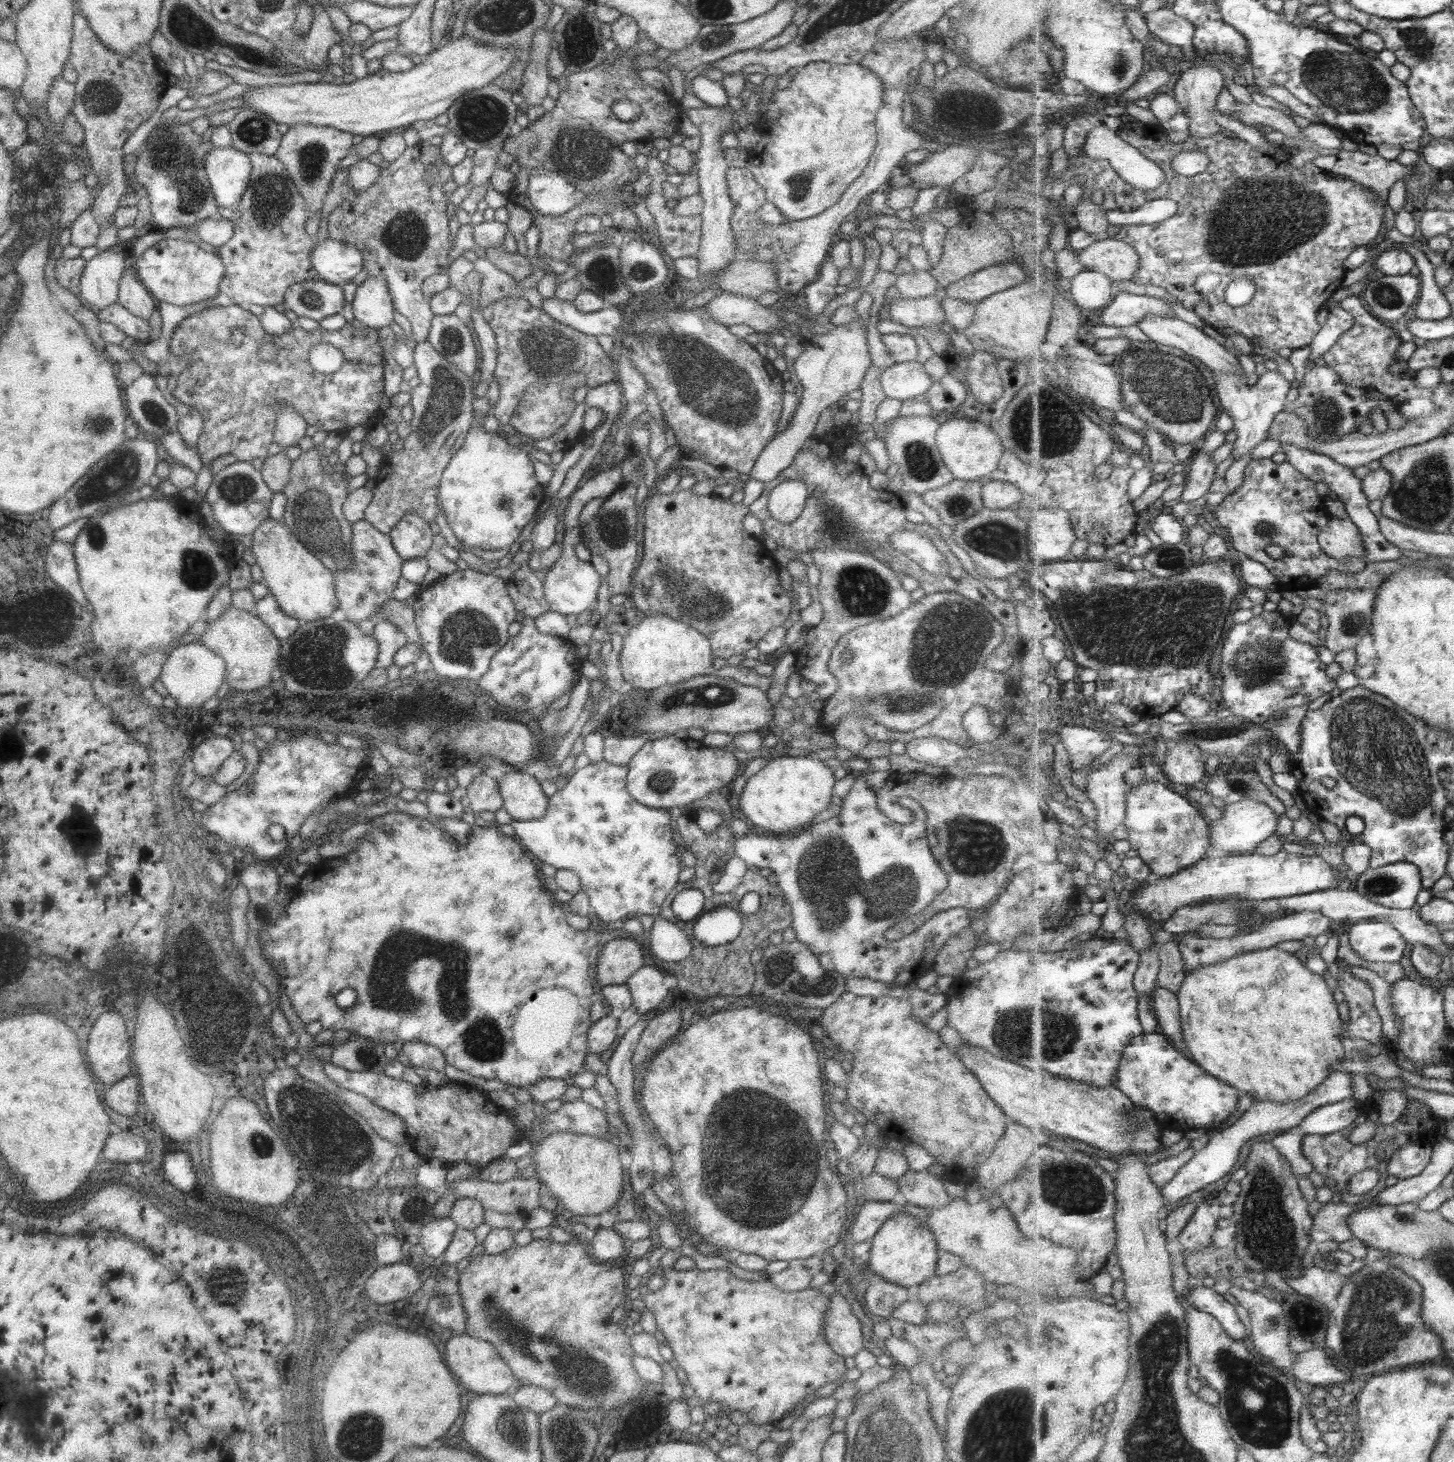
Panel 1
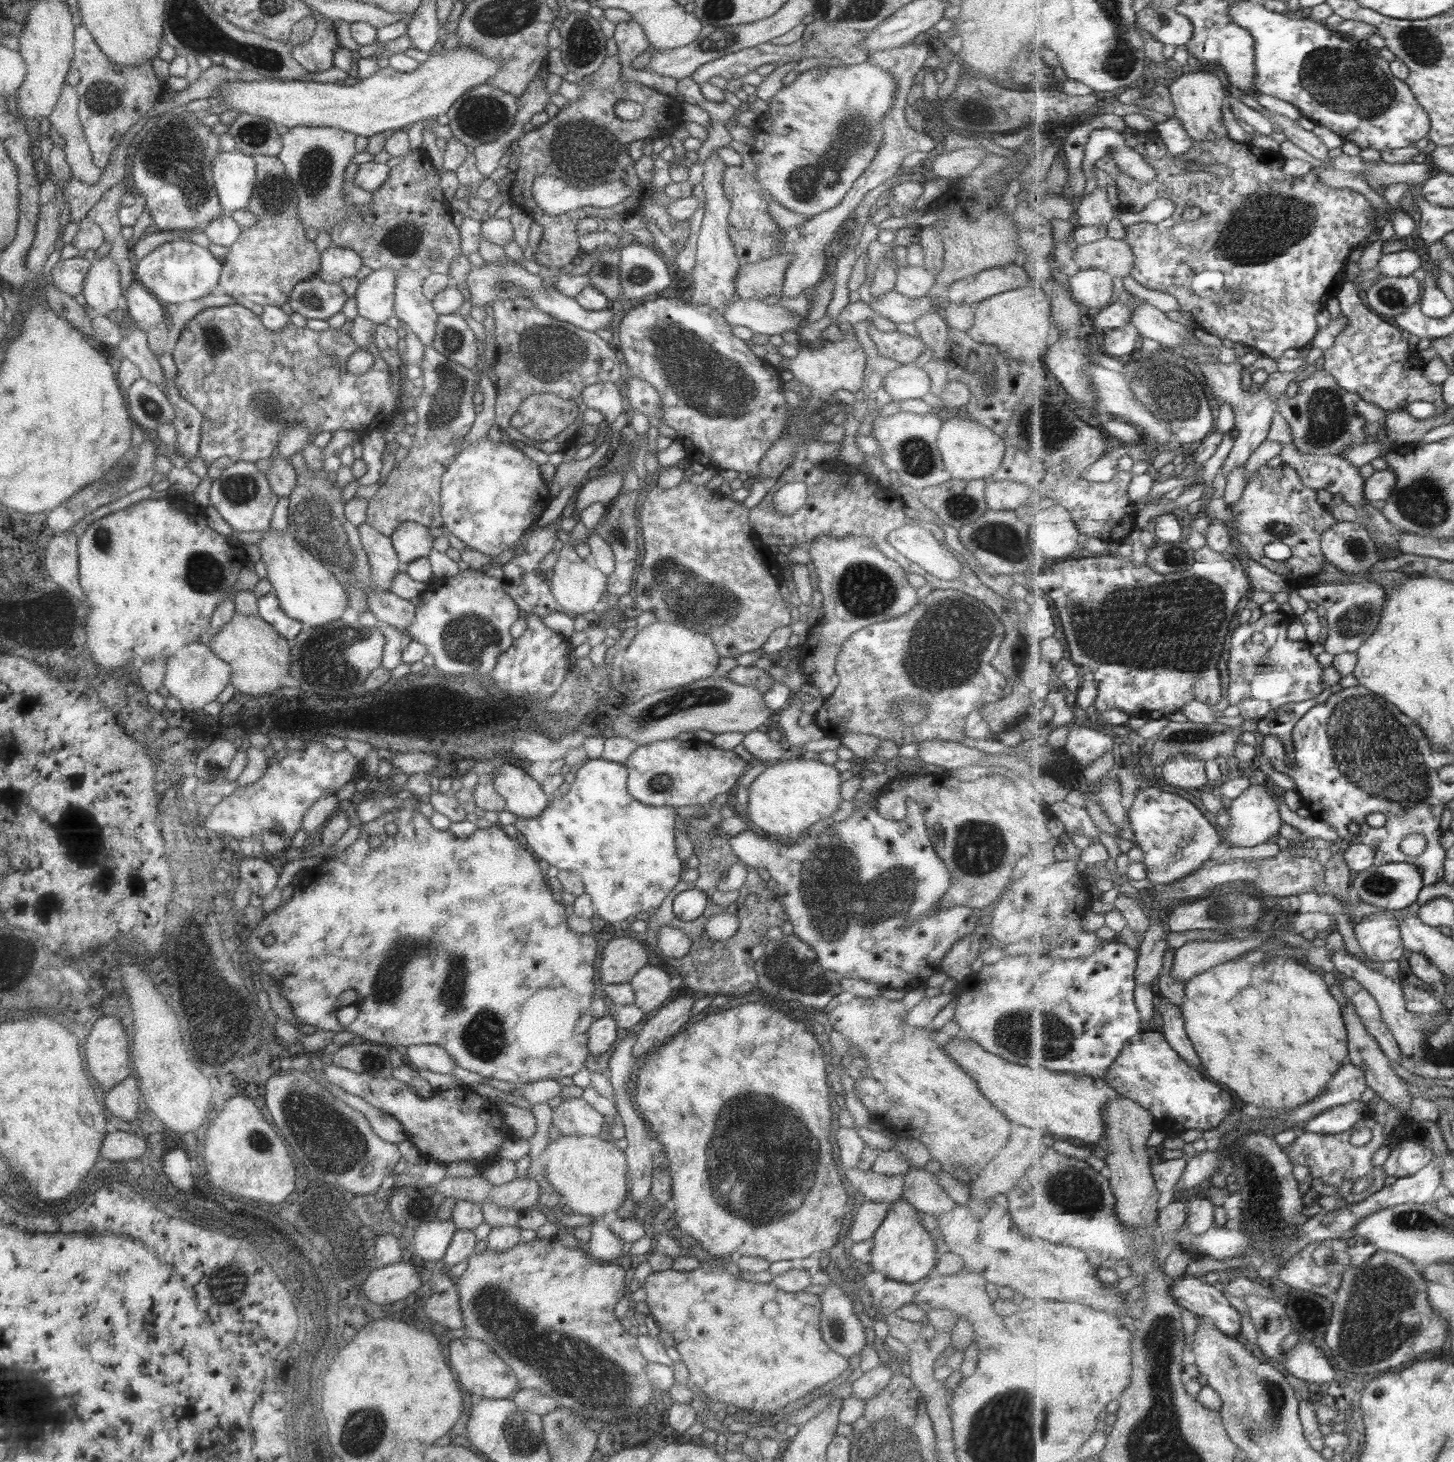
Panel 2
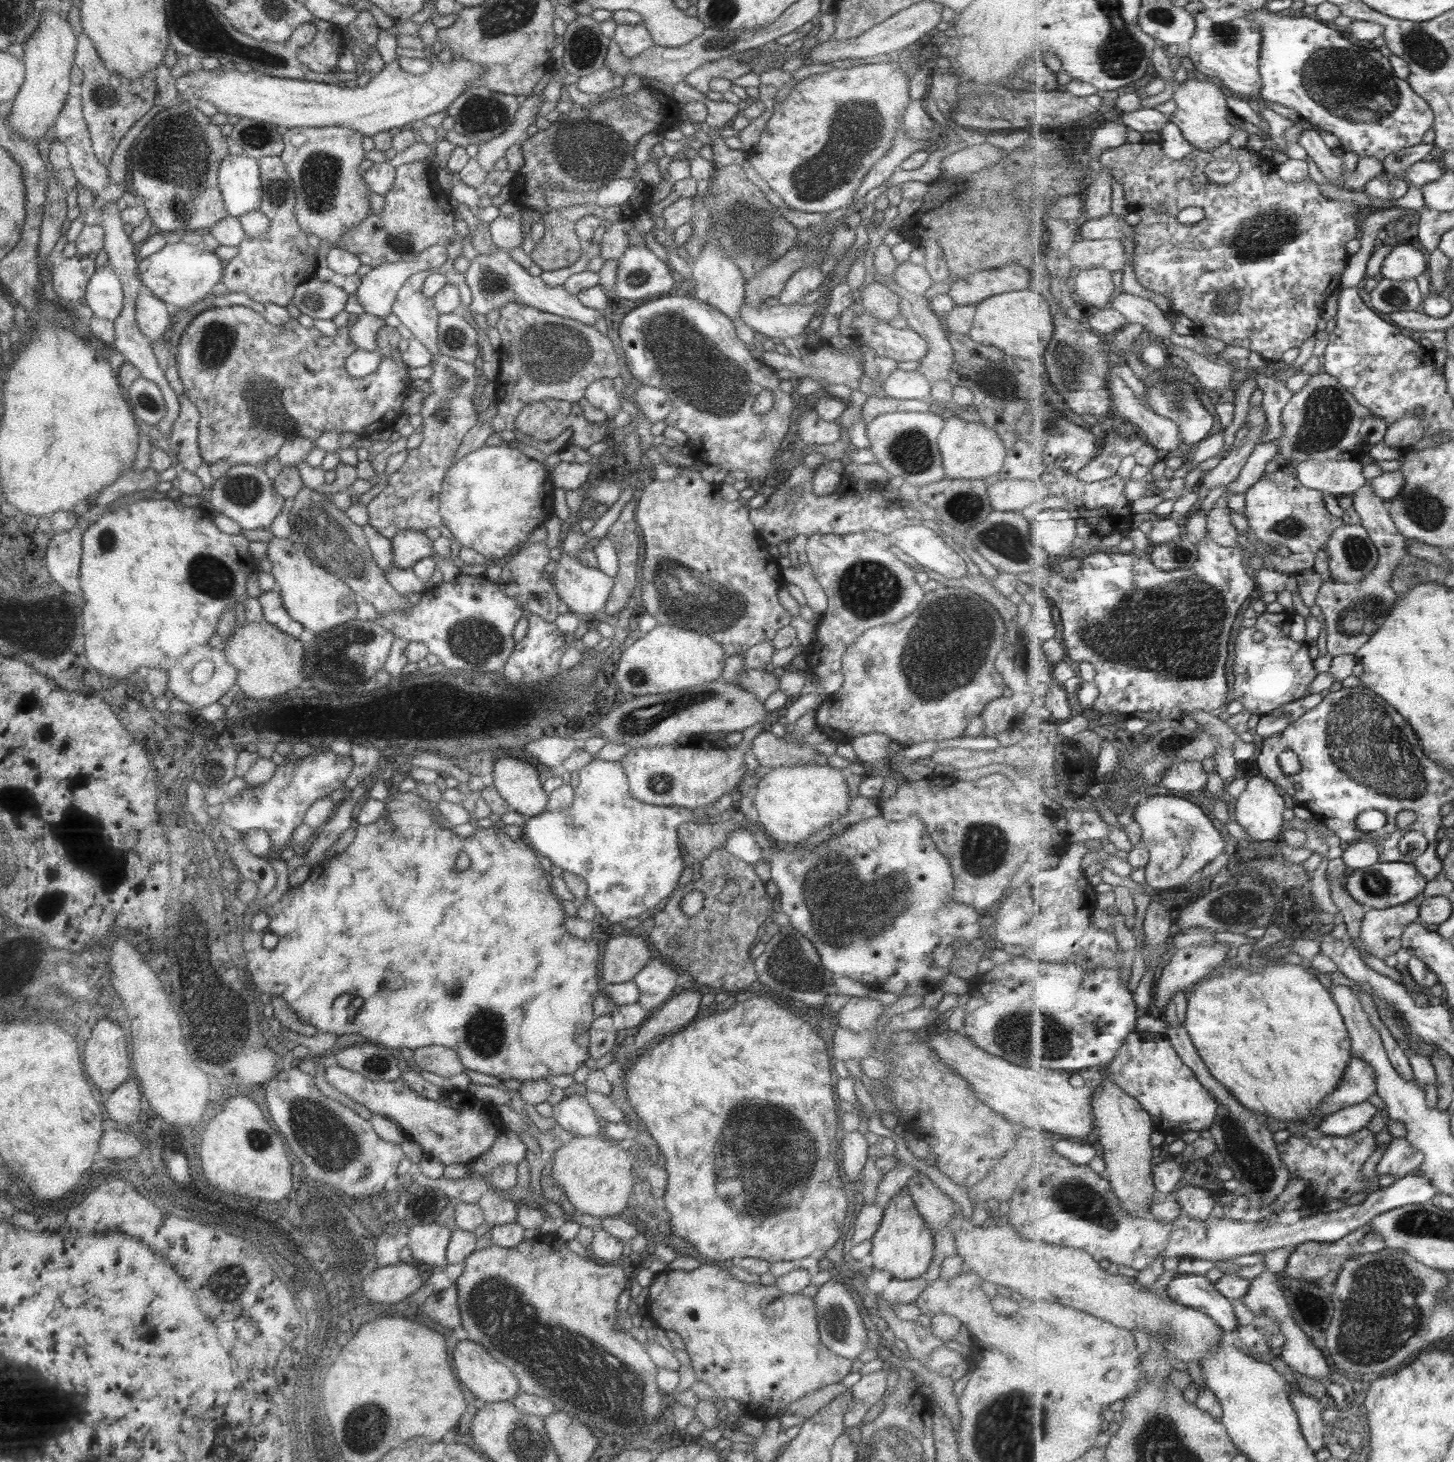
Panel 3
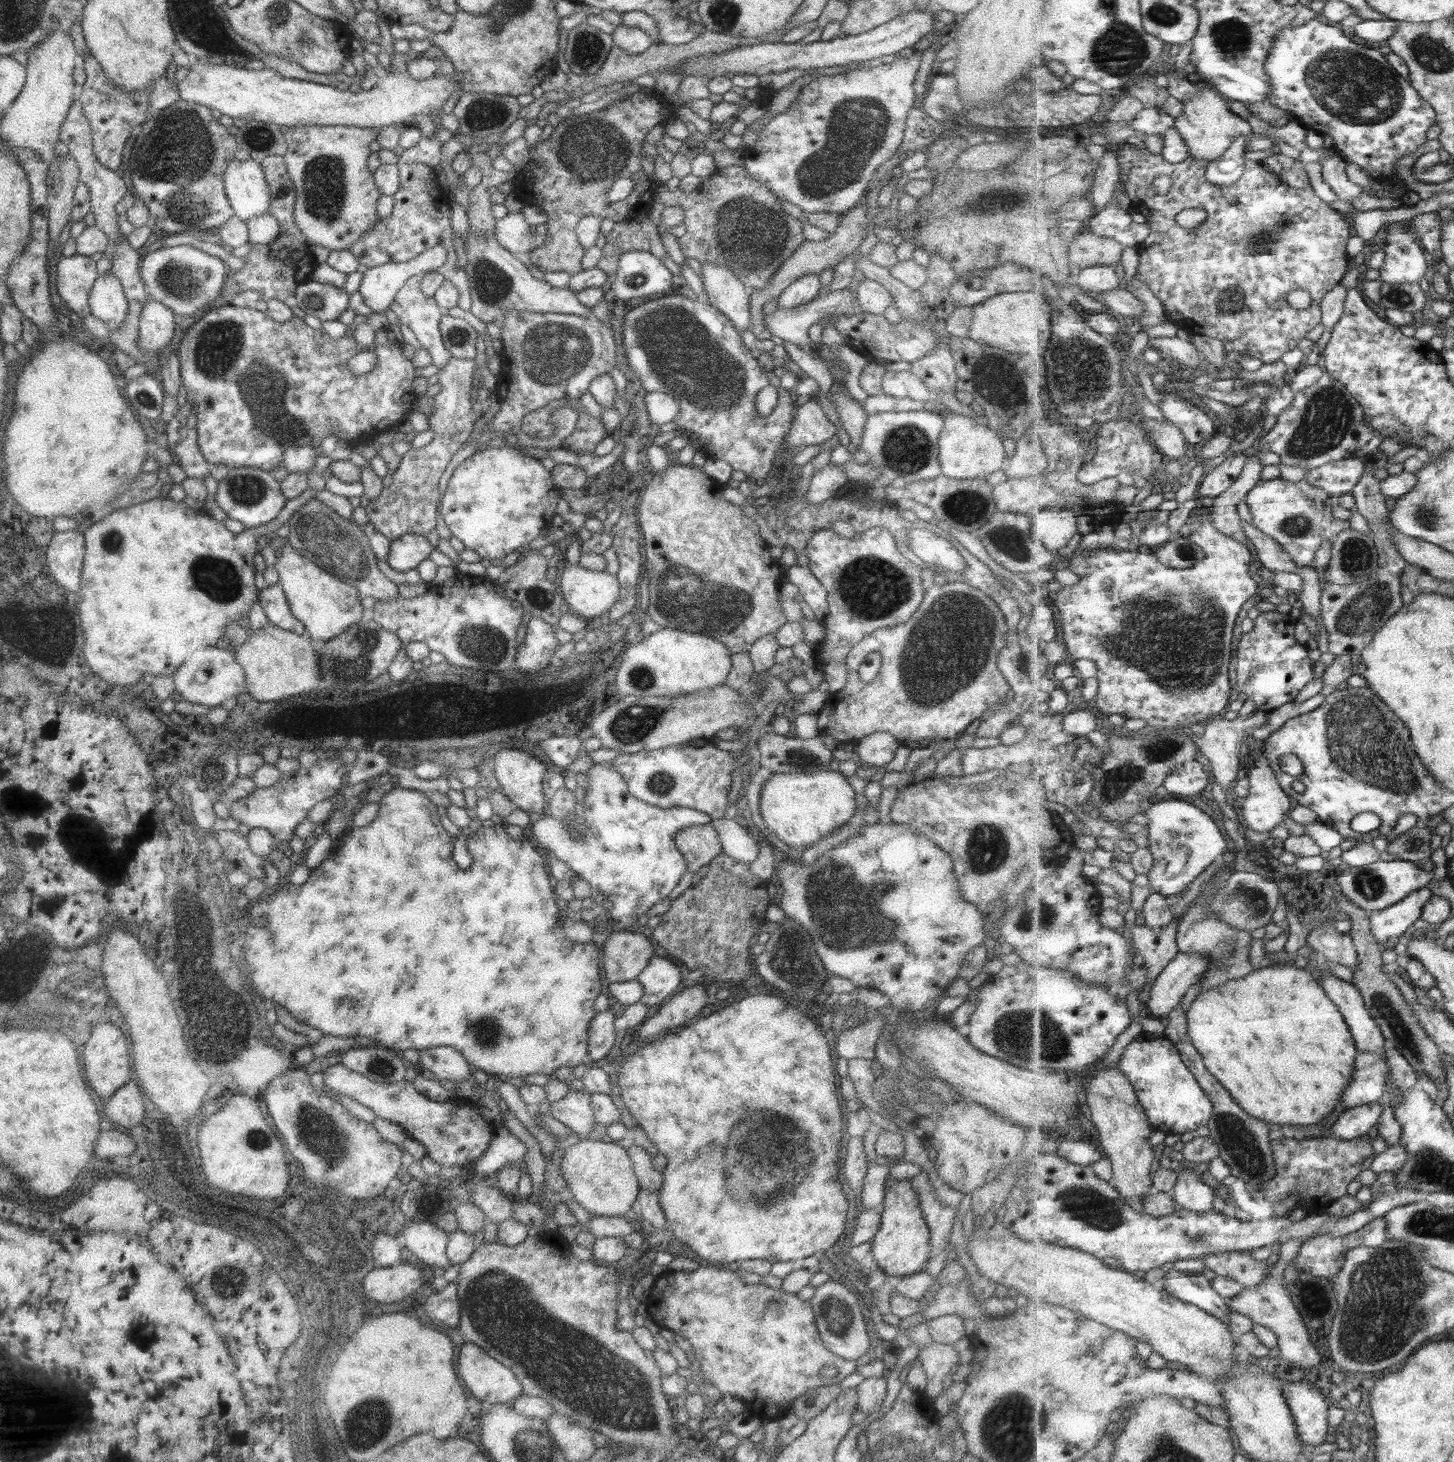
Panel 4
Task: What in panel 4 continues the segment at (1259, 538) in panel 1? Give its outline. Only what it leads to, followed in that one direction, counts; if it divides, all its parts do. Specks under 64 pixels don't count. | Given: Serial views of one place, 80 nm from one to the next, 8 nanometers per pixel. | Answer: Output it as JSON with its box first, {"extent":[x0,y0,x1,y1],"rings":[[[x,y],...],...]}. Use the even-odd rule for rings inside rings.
{"extent":[1245,477,1352,567],"rings":[[[1278,477],[1260,481],[1245,500],[1255,527],[1276,538],[1300,567],[1312,566],[1317,551],[1325,541],[1333,541],[1341,532],[1352,528],[1349,521],[1339,520],[1333,514],[1333,505],[1339,504],[1338,498],[1333,498],[1329,492],[1309,484],[1305,479],[1289,482]]]}

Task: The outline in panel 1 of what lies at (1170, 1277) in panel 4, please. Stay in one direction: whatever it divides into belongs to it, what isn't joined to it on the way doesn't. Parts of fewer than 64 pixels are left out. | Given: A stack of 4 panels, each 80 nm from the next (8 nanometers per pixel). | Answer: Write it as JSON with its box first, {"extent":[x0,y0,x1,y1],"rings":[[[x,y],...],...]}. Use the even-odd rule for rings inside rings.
{"extent":[1188,1286,1249,1341],"rings":[[[1197,1286],[1191,1293],[1188,1294],[1188,1304],[1195,1306],[1197,1310],[1203,1310],[1212,1314],[1221,1324],[1224,1329],[1234,1339],[1242,1341],[1243,1338],[1249,1337],[1247,1335],[1247,1328],[1241,1322],[1235,1305],[1227,1302],[1225,1298],[1217,1290],[1212,1287]]]}

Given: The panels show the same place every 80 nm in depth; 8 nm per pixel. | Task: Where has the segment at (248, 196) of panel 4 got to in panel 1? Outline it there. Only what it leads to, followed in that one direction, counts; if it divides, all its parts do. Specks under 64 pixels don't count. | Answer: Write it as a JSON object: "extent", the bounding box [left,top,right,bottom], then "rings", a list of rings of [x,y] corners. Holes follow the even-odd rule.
{"extent":[204,146,250,208],"rings":[[[231,146],[215,147],[206,154],[204,171],[219,208],[232,208],[239,202],[250,170],[249,157]]]}

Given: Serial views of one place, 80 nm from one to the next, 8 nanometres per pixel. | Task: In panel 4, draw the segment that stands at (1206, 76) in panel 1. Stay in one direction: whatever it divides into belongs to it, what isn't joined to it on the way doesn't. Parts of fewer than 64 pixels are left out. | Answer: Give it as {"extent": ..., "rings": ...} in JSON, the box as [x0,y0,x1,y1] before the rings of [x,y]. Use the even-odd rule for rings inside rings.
{"extent":[1175,85,1272,163],"rings":[[[1212,85],[1207,88],[1197,88],[1198,92],[1195,96],[1184,100],[1184,110],[1175,118],[1176,129],[1181,133],[1183,140],[1187,143],[1190,156],[1194,156],[1199,160],[1208,160],[1210,163],[1213,160],[1220,160],[1225,153],[1228,152],[1236,139],[1250,137],[1249,150],[1262,150],[1269,154],[1272,145],[1272,140],[1267,137],[1253,135],[1251,124],[1247,124],[1245,120],[1231,110],[1227,110],[1228,99],[1223,96]]]}

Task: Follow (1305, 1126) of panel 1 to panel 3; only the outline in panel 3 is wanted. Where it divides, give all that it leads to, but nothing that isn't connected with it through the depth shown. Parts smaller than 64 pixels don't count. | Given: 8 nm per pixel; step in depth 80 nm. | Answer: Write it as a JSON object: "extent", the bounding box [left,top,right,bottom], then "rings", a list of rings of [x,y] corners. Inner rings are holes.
{"extent":[1316,1100,1379,1136],"rings":[[[1371,1100],[1353,1104],[1327,1116],[1318,1124],[1316,1134],[1329,1136],[1351,1136],[1367,1128],[1373,1116],[1379,1112]]]}

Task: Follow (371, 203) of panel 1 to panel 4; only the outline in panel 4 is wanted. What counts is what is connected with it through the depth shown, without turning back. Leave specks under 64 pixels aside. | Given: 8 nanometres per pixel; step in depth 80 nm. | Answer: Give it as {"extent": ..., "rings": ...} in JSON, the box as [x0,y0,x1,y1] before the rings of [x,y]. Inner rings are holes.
{"extent":[347,163,470,368],"rings":[[[396,163],[398,168],[399,188],[392,194],[393,206],[388,217],[377,221],[359,240],[347,247],[358,264],[367,268],[389,262],[406,262],[416,258],[420,253],[433,246],[441,246],[445,250],[446,260],[436,271],[443,275],[457,290],[456,306],[461,310],[470,309],[470,294],[465,271],[457,266],[456,255],[451,245],[453,230],[449,227],[450,194],[437,183],[434,169],[423,163]],[[421,274],[413,275],[394,294],[389,303],[389,310],[395,314],[398,322],[408,326],[417,342],[430,356],[430,364],[441,368],[450,359],[450,354],[443,346],[438,322],[444,313],[431,297],[423,296],[419,288]]]}

